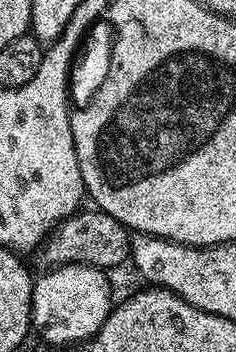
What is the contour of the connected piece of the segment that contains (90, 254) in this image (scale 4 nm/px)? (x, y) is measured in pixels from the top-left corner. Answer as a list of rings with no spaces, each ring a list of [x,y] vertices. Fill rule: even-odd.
[[[79,210],[63,220],[40,245],[46,266],[59,264],[90,264],[93,268],[111,270],[130,260],[130,237],[125,224],[101,210]]]

